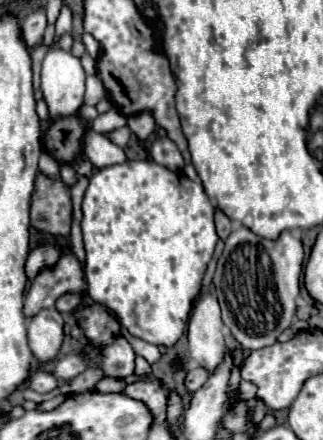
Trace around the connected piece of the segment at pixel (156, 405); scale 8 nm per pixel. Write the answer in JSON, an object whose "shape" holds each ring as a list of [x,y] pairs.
{"shape":[[[136,380],[132,384],[126,384],[124,394],[134,400],[144,402],[150,408],[150,412],[154,414],[154,422],[162,424],[166,420],[166,394],[156,382]]]}

